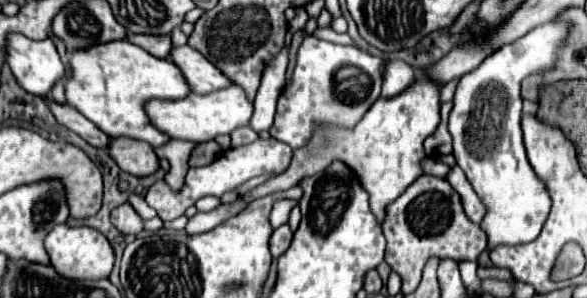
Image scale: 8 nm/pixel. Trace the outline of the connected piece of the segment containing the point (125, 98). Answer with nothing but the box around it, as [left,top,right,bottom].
[65,40,191,148]

